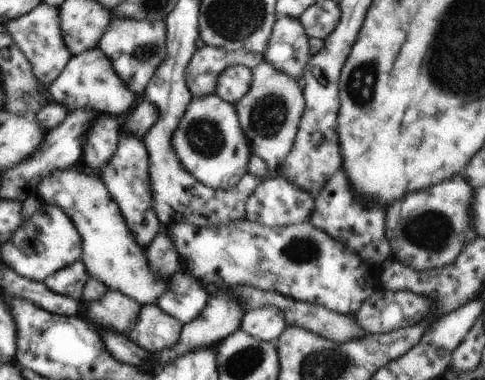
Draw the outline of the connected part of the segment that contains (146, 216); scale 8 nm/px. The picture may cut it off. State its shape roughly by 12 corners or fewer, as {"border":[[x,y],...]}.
{"border":[[120,132],[101,178],[137,244],[164,228],[143,139]]}

